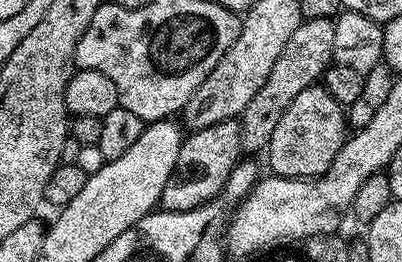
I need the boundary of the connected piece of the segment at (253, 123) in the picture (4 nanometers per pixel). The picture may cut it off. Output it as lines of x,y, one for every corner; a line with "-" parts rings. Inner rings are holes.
304,19
294,29
290,41
286,41
286,49
274,61
274,69
270,69
270,77
266,77
266,85
254,93
250,105
238,117
240,125
240,149
263,152
267,148
270,137
274,133
274,125
290,107
290,101
298,97
302,89
313,86
323,76
324,70
332,66
332,49
334,47
334,22
330,19

